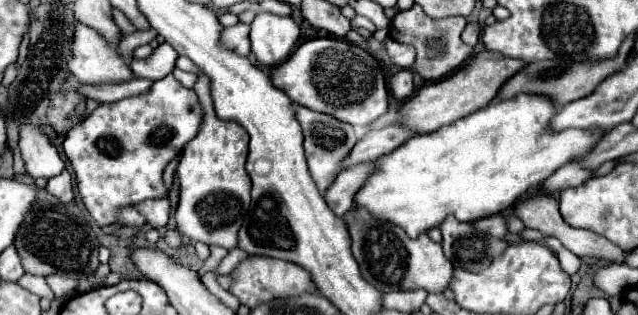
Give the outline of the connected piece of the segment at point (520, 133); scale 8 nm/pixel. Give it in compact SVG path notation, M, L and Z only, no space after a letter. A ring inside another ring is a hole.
M519 95L503 103L491 103L451 125L439 127L433 133L415 135L375 161L375 169L355 193L355 207L367 209L375 219L383 219L401 227L411 239L427 233L433 227L439 227L447 215L455 215L459 221L471 223L497 215L511 207L531 187L543 183L555 169L585 155L595 145L595 141L599 141L599 135L603 135L575 129L551 133L547 129L547 121L555 113L557 109L551 105L551 101L547 101L547 97Z

